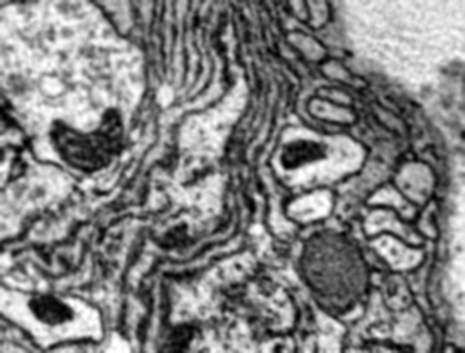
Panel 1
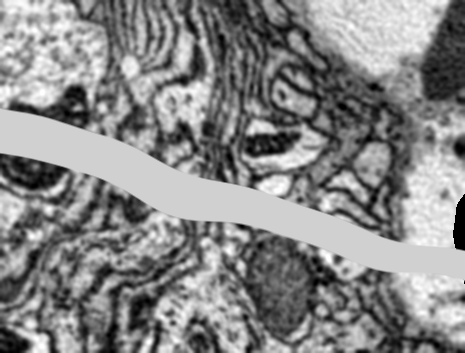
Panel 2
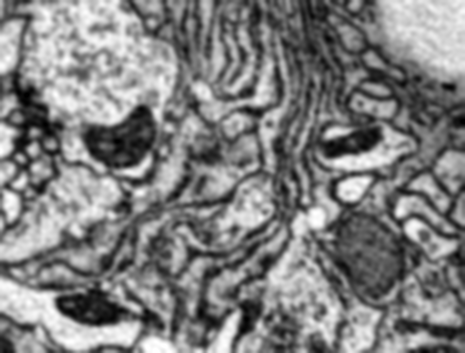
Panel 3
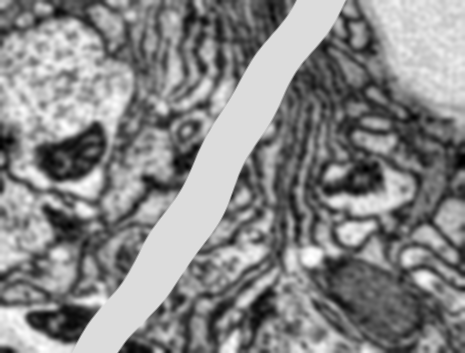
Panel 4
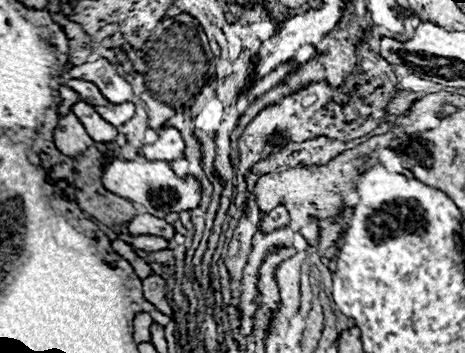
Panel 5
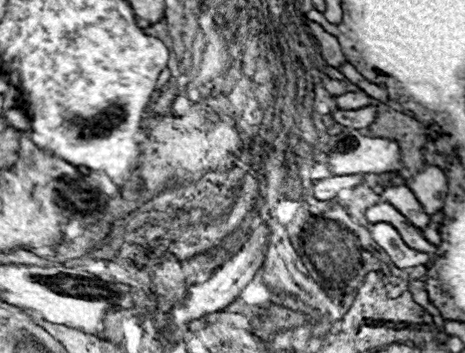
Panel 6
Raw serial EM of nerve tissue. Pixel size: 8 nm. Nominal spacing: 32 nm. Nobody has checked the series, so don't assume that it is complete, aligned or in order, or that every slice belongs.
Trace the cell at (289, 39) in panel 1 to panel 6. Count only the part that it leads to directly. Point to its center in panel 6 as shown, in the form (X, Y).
(332, 53)

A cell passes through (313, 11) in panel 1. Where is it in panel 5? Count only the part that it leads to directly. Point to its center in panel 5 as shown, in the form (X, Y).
(141, 327)

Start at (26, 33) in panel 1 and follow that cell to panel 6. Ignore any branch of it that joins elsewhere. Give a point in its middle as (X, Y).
(87, 68)

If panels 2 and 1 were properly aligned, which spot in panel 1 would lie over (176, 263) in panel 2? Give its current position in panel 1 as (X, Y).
(221, 248)

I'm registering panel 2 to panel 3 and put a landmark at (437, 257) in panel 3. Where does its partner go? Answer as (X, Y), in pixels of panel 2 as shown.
(351, 280)

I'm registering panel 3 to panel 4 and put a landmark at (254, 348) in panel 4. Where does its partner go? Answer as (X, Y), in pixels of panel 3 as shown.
(267, 322)

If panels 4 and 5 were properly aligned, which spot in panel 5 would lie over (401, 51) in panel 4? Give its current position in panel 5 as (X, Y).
(110, 313)

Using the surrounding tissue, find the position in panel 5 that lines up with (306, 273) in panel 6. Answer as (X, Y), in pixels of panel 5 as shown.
(210, 43)

